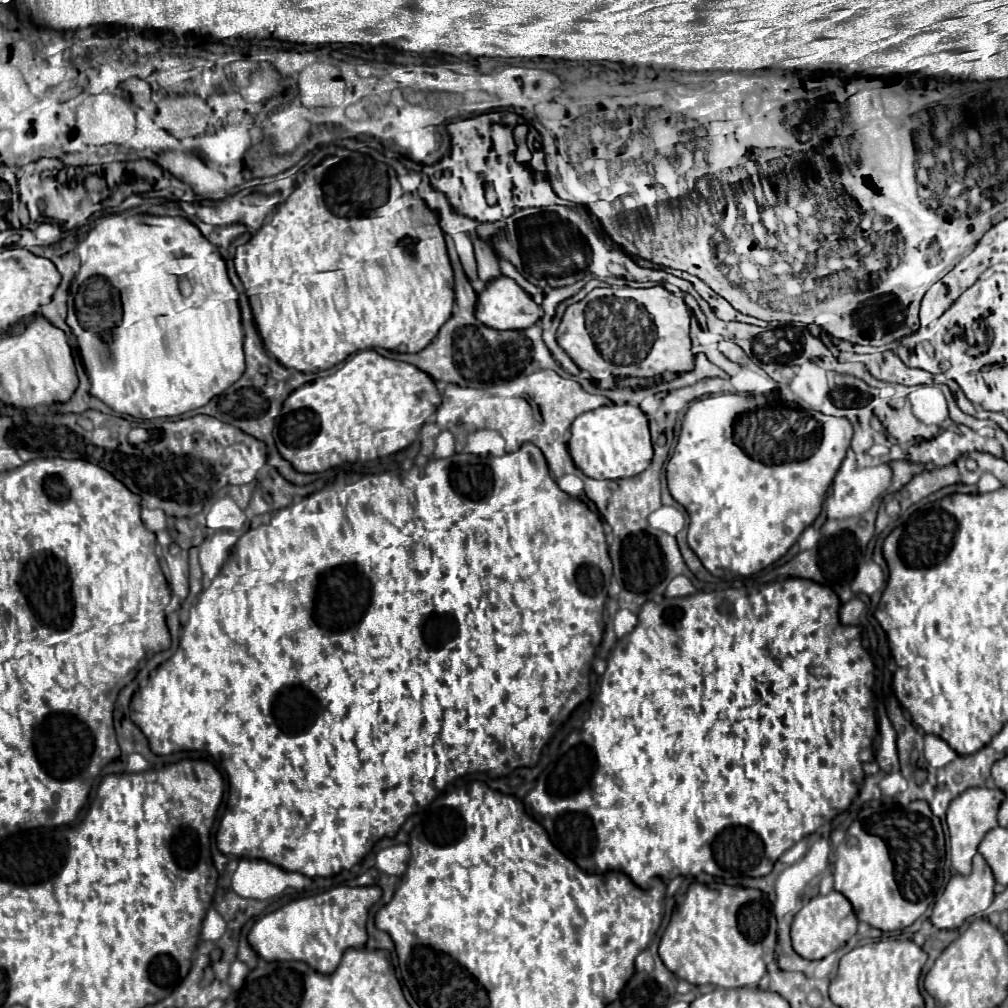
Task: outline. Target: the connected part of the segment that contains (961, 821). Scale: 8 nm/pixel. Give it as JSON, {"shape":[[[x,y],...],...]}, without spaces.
{"shape":[[[969,788],[963,794],[959,794],[947,810],[947,826],[951,836],[951,862],[953,868],[959,874],[971,872],[971,858],[977,854],[977,846],[983,840],[983,836],[997,826],[997,810],[1003,802],[1005,794],[999,788]]]}

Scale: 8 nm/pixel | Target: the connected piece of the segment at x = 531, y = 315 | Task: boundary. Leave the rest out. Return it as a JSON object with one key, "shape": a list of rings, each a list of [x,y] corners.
{"shape":[[[499,276],[479,294],[475,316],[495,330],[523,330],[541,320],[543,308],[513,278]]]}

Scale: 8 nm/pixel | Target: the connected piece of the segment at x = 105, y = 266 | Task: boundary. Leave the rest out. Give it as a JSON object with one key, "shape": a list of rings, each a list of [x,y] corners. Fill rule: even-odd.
{"shape":[[[111,214],[111,216],[105,216],[99,220],[99,224],[87,234],[87,238],[79,244],[77,248],[77,254],[81,258],[81,270],[74,278],[77,282],[83,282],[91,276],[103,276],[107,280],[111,280],[111,284],[119,290],[121,297],[121,304],[123,309],[123,317],[121,324],[115,328],[115,338],[113,338],[112,344],[105,342],[98,334],[83,329],[80,325],[75,307],[68,307],[66,322],[72,330],[73,335],[78,341],[78,348],[80,357],[87,374],[89,374],[89,380],[91,380],[91,394],[97,396],[101,402],[105,402],[107,406],[111,406],[115,412],[119,414],[129,414],[133,418],[139,418],[139,420],[151,420],[151,418],[171,418],[171,416],[181,416],[183,412],[189,412],[189,410],[195,410],[195,408],[201,408],[205,406],[213,396],[219,396],[225,388],[229,388],[233,382],[237,382],[241,378],[241,374],[245,372],[245,356],[243,356],[243,328],[241,327],[241,314],[239,314],[239,304],[237,304],[237,290],[233,288],[229,276],[227,276],[227,268],[225,268],[225,262],[223,258],[219,256],[219,252],[211,252],[209,256],[203,256],[201,258],[201,264],[197,266],[197,260],[193,260],[193,224],[187,220],[187,224],[181,224],[179,218],[163,218],[163,224],[165,224],[165,240],[163,240],[163,252],[149,252],[149,224],[143,224],[139,222],[135,216],[131,214]],[[179,276],[187,276],[191,286],[193,286],[193,292],[201,292],[201,294],[193,294],[191,292],[191,300],[189,296],[183,296],[179,292]],[[185,304],[201,304],[203,306],[203,322],[201,322],[201,306],[185,306]]]}

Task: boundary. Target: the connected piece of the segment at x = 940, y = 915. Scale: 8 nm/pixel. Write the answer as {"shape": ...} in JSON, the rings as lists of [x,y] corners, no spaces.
{"shape":[[[977,854],[973,858],[973,872],[969,876],[951,876],[951,880],[947,882],[941,898],[935,902],[935,908],[933,908],[933,914],[931,914],[931,922],[937,926],[937,928],[945,928],[945,930],[955,930],[959,928],[967,918],[983,912],[989,908],[989,904],[993,902],[993,896],[995,896],[995,878],[993,878],[993,872],[989,868],[989,864],[985,862],[985,858],[981,854]]]}

